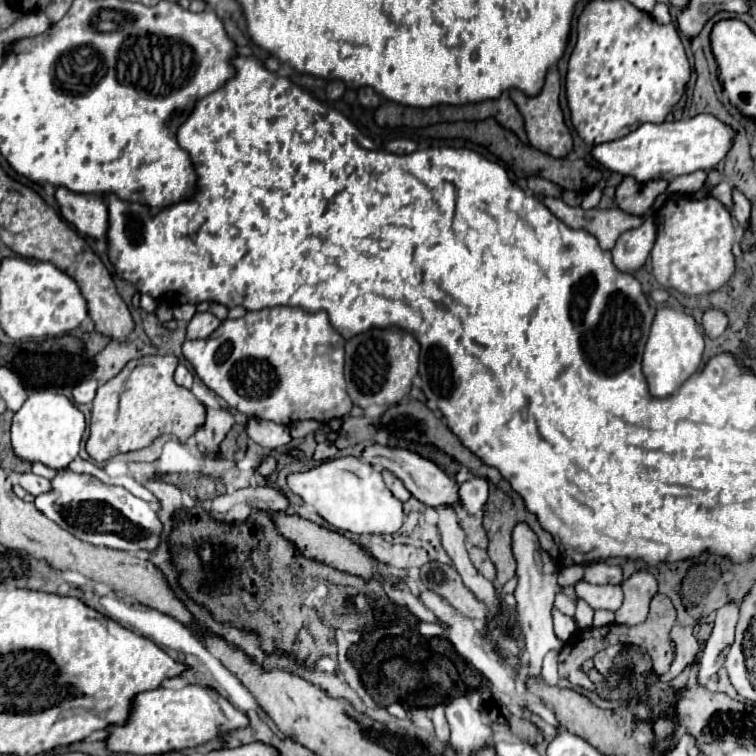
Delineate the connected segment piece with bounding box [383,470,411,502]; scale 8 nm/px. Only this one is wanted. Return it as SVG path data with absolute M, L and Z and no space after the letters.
M383 470L383 480L385 480L387 488L391 490L391 494L393 494L395 498L399 498L401 502L407 502L407 500L411 498L411 492L409 492L409 490L403 486L403 482L401 482L399 478L395 478L391 472Z

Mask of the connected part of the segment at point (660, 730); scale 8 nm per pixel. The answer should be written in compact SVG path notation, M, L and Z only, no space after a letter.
M659 718L659 720L653 724L653 730L655 730L657 738L667 738L667 736L671 736L671 734L673 734L673 728L675 728L675 724L669 722L667 718Z

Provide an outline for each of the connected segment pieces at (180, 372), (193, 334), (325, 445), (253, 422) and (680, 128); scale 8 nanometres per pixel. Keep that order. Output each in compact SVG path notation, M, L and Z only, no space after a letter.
M179 364L177 370L175 370L175 382L179 386L185 386L185 388L191 388L193 386L193 376L191 376L191 372L183 364Z
M197 312L191 322L187 324L187 338L195 340L195 338L209 338L217 326L219 326L219 318L211 312Z
M325 440L325 442L321 442L321 444L317 446L317 450L315 450L315 460L319 460L319 462L331 460L331 458L335 458L337 452L339 452L339 448L337 448L331 440Z
M249 419L246 432L254 442L270 450L283 448L293 440L287 426L281 426L281 424L275 424L268 420Z
M697 114L689 120L675 120L663 124L645 122L637 130L629 132L627 136L611 142L603 142L591 148L591 156L599 166L605 170L617 172L621 176L633 176L637 182L649 180L673 180L681 174L691 174L697 170L713 170L719 160L731 148L735 132L719 122L711 114Z

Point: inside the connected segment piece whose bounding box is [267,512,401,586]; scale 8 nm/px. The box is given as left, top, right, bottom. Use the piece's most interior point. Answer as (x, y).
(320, 544)

